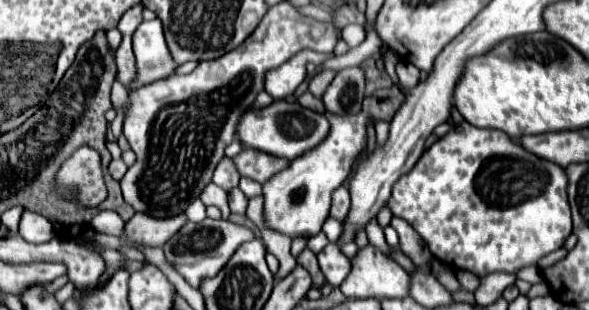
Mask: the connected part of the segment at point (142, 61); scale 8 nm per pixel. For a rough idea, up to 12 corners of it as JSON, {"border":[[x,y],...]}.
{"border":[[159,19],[133,35],[137,79],[131,89],[175,75]]}

